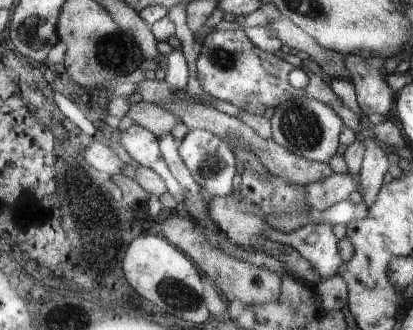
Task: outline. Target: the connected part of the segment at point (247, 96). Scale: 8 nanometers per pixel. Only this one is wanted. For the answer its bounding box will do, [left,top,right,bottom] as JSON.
[196,29,360,134]

